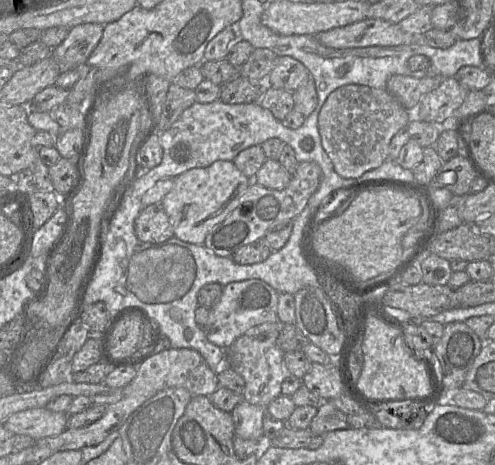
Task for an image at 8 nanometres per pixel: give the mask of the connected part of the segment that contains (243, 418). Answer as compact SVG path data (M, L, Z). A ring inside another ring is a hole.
M242 399L231 412L235 436L247 440L261 440L265 414L266 408L252 405Z

